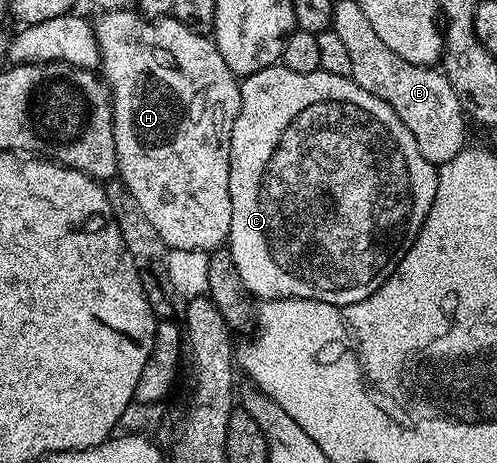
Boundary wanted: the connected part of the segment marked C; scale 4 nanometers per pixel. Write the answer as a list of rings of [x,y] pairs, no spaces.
[[[273,66],[266,70],[258,70],[258,74],[243,77],[240,80],[240,109],[230,138],[230,206],[232,207],[232,213],[230,214],[230,234],[226,247],[234,258],[234,266],[238,266],[238,274],[241,276],[246,290],[260,302],[266,300],[321,300],[331,304],[353,304],[370,298],[370,294],[374,294],[382,287],[397,262],[408,253],[410,246],[416,240],[416,235],[420,233],[422,222],[426,218],[426,214],[430,214],[430,206],[434,202],[434,194],[438,190],[437,171],[437,165],[430,163],[426,158],[422,158],[422,154],[418,150],[418,142],[414,142],[414,134],[410,134],[410,130],[406,130],[402,118],[398,118],[398,114],[394,114],[394,110],[390,110],[390,106],[386,106],[386,102],[382,102],[382,98],[362,90],[362,86],[358,86],[347,76],[326,74],[321,71],[311,72],[310,74],[294,74],[294,70],[289,68]]]

